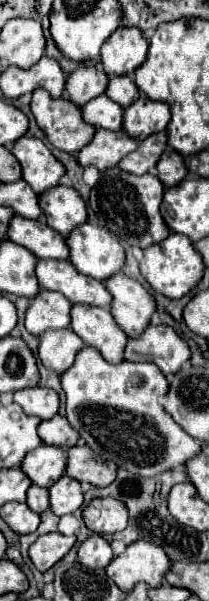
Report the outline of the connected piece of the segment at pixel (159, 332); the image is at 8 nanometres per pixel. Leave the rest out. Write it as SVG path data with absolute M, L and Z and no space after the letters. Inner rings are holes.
M149 323L149 327L139 335L139 337L133 337L127 341L125 345L125 359L127 361L149 361L149 363L155 363L165 375L169 373L177 373L177 369L189 361L191 353L189 353L189 347L187 343L177 335L177 331L169 325L163 325L163 323Z

